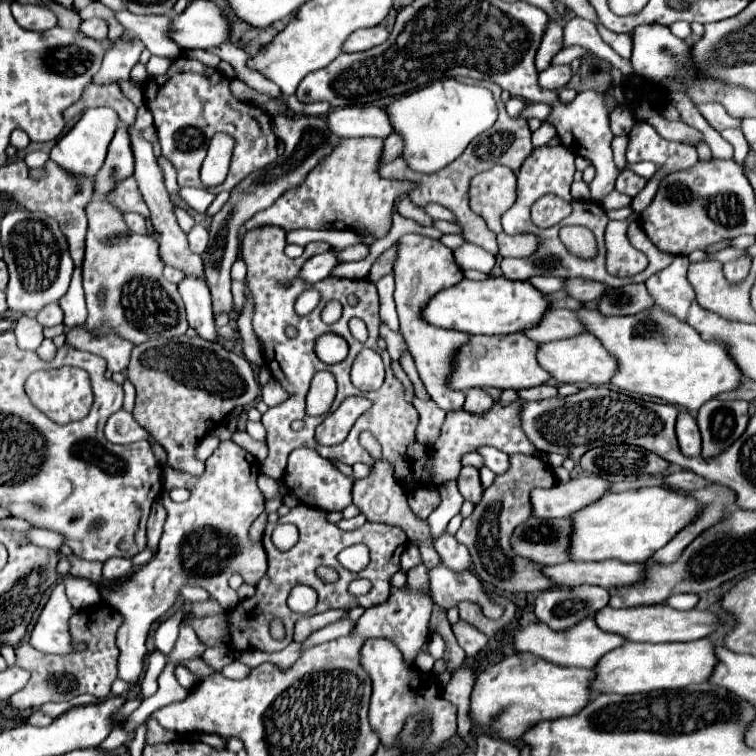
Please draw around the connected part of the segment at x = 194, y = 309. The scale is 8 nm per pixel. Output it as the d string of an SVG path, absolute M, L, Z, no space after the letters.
M185 277L179 283L179 293L187 307L187 321L199 333L199 337L207 341L219 341L207 283L203 279Z

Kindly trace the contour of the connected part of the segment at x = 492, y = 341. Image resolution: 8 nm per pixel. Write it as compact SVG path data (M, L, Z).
M523 333L515 335L473 335L469 345L465 345L455 363L455 371L451 375L451 387L457 391L465 391L471 387L497 387L497 389L523 389L537 387L551 379L551 375L537 361L539 343L527 339Z

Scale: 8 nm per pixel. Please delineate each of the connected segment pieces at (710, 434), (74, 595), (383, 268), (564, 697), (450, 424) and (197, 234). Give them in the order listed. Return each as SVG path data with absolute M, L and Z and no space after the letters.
M711 399L699 409L697 425L703 437L703 457L713 457L735 439L739 439L749 423L747 401L719 401Z
M65 575L63 583L67 587L67 597L71 601L71 605L81 611L87 605L97 605L101 601L101 595L95 587L95 583L91 579L83 579L83 577L73 577L73 575Z
M393 245L391 249L387 249L387 251L375 261L375 265L371 267L371 273L369 273L369 281L377 283L383 275L391 273L391 267L393 267L393 265L395 265L395 245Z
M515 653L485 669L477 677L471 693L471 719L481 729L495 733L501 739L515 741L541 721L553 721L579 713L593 699L593 681L595 671L591 669L561 667L533 653Z
M521 399L513 401L509 407L501 405L499 401L489 409L485 411L483 415L475 415L475 413L469 413L465 409L459 409L459 411L449 411L447 413L447 419L443 423L443 431L439 435L439 439L435 441L433 445L433 463L429 463L429 469L433 471L431 473L431 481L435 481L433 489L437 489L441 483L445 481L451 481L451 479L457 479L459 471L461 471L461 457L465 453L471 453L483 445L489 445L489 447L497 447L499 451L503 453L527 453L527 455L533 455L537 449L533 447L533 443L527 439L527 435L523 433L521 429L521 419L519 419L519 411L503 411L503 409L519 409L523 405Z
M195 225L189 231L189 245L191 245L193 253L203 253L207 247L207 229L201 225Z

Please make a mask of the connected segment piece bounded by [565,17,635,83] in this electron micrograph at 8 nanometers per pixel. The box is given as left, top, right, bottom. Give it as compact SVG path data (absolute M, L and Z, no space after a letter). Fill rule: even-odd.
M575 17L571 19L567 25L565 25L565 47L569 45L583 45L587 47L589 51L593 51L597 57L601 59L611 59L611 65L615 65L617 69L621 69L623 73L623 83L627 83L627 75L635 75L633 67L629 61L621 59L603 39L601 35L597 33L595 25L589 23L587 19L581 19L581 17Z

